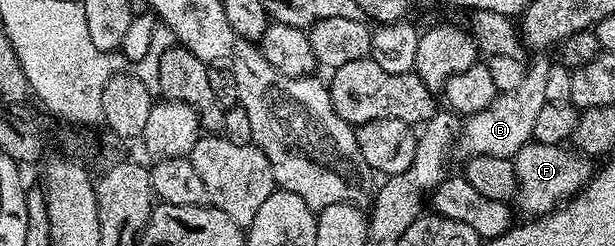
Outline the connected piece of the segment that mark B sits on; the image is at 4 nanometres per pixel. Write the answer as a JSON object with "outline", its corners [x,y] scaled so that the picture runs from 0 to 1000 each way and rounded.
{"outline":[[[876,228],[872,236],[876,240],[865,268],[859,264],[855,272],[855,313],[836,378],[813,378],[792,439],[764,467],[754,492],[759,500],[751,500],[753,593],[761,610],[761,630],[815,638],[831,650],[836,646],[837,622],[855,577],[865,573],[875,459],[889,423],[886,407],[886,325],[883,313],[889,305],[893,264],[891,240],[883,240],[888,232]]]}

